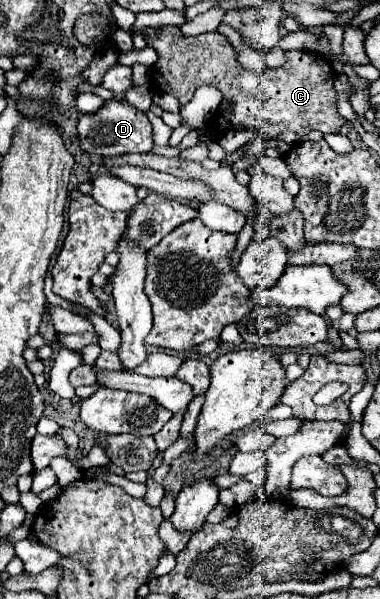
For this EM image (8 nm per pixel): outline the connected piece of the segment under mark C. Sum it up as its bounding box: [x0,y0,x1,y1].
[145,27,345,135]

